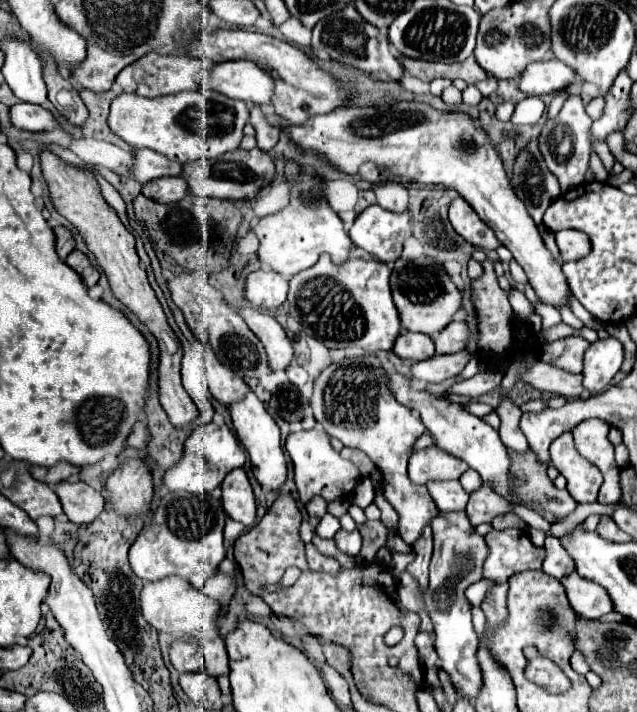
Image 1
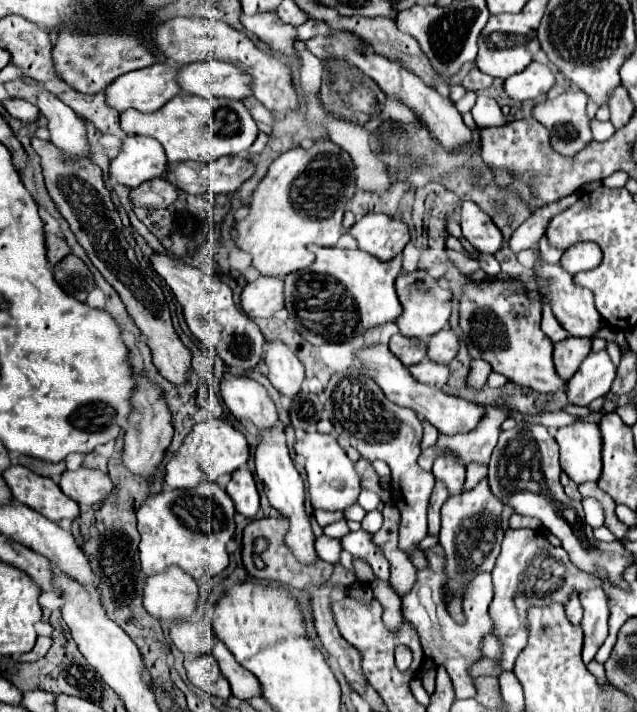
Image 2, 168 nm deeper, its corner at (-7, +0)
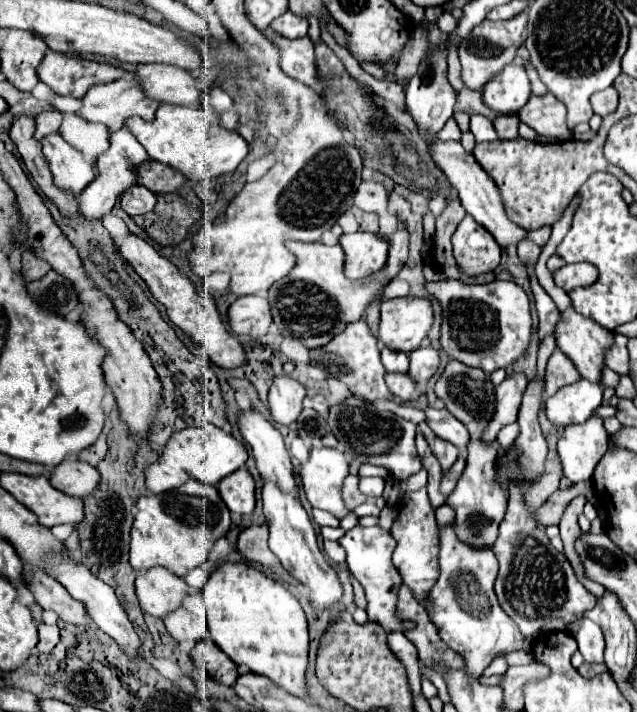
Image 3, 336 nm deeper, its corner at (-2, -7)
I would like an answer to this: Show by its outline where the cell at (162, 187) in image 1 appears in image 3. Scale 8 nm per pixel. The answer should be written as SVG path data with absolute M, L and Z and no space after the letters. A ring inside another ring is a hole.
M132 185L130 189L126 189L120 197L122 209L134 217L134 215L146 215L150 211L154 211L156 207L156 195L152 191L148 191L142 185Z

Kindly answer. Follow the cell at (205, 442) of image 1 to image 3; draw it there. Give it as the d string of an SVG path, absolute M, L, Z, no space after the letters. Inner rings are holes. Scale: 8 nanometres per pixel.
M216 425L186 427L170 437L158 461L146 469L146 487L152 493L164 493L182 487L182 483L186 483L188 479L198 479L202 483L216 485L220 479L240 469L246 463L246 459L248 453L244 445L236 441L232 435L224 433L220 427Z

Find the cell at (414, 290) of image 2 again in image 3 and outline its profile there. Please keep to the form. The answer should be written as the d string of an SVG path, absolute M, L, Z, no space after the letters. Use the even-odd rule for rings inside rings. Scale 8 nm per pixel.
M396 297L396 299L384 299L380 305L382 319L380 319L380 333L378 339L384 341L386 347L394 351L410 353L422 345L422 341L428 337L432 323L434 323L434 309L430 299L426 297Z

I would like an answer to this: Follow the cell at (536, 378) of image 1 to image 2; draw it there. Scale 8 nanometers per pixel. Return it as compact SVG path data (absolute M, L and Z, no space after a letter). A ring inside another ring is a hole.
M491 278L463 284L459 298L461 340L467 344L471 358L487 360L493 372L505 374L511 382L549 394L565 390L565 382L553 368L553 344L541 332L541 304L533 300L523 282L517 278Z

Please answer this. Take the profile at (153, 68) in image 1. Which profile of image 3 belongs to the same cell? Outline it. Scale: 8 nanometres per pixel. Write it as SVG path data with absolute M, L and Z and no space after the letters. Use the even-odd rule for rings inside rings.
M122 77L118 81L112 81L112 83L106 83L106 85L96 85L92 89L88 89L88 93L82 97L82 109L78 111L80 117L84 117L86 121L98 121L98 123L104 123L108 129L116 131L124 125L124 121L132 115L138 115L146 121L152 121L154 119L154 113L156 109L160 107L158 101L150 99L142 85L140 85L140 79L134 79L134 77Z

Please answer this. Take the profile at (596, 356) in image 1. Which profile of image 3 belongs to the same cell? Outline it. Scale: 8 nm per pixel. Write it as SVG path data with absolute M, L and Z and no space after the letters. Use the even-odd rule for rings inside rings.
M588 379L562 387L556 395L546 399L546 415L554 425L568 427L584 423L602 403L602 385Z

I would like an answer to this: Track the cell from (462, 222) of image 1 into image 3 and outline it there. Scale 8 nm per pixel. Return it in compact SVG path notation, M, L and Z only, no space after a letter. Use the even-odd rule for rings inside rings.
M470 215L460 221L452 235L452 245L458 267L468 275L494 271L500 263L500 245Z

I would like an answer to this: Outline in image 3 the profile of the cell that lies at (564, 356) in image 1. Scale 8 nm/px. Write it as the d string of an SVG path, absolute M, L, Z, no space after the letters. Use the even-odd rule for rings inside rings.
M554 351L546 367L546 395L554 395L560 387L576 383L578 379L580 373L576 371L574 363L562 351Z

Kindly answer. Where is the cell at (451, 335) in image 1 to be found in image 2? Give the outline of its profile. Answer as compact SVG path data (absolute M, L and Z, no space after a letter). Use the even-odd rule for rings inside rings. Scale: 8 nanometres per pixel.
M451 328L437 332L427 342L427 358L437 364L449 364L455 358L457 350L459 350L459 336Z

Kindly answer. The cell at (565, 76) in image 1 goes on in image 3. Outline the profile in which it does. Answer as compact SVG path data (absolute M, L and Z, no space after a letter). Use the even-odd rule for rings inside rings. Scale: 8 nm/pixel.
M518 63L504 67L484 85L484 103L498 113L516 113L528 103L530 95L528 73Z

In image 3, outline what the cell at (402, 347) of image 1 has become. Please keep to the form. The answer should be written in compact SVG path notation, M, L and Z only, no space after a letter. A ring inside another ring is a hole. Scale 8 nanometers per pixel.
M388 347L382 349L382 365L386 367L386 371L398 371L398 373L406 373L408 371L408 355L402 351L392 351Z

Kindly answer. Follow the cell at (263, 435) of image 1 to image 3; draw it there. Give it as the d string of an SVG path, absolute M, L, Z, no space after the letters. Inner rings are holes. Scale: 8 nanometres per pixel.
M264 481L264 485L262 485L262 503L264 503L266 523L270 525L270 539L268 539L270 551L280 559L282 567L294 579L298 579L302 585L312 589L312 599L310 599L312 607L324 609L324 607L336 603L342 597L342 587L340 587L338 575L328 565L322 551L318 549L316 533L312 529L308 513L300 505L300 501L296 497L288 495L288 493L280 491L280 487L276 487L274 483Z

